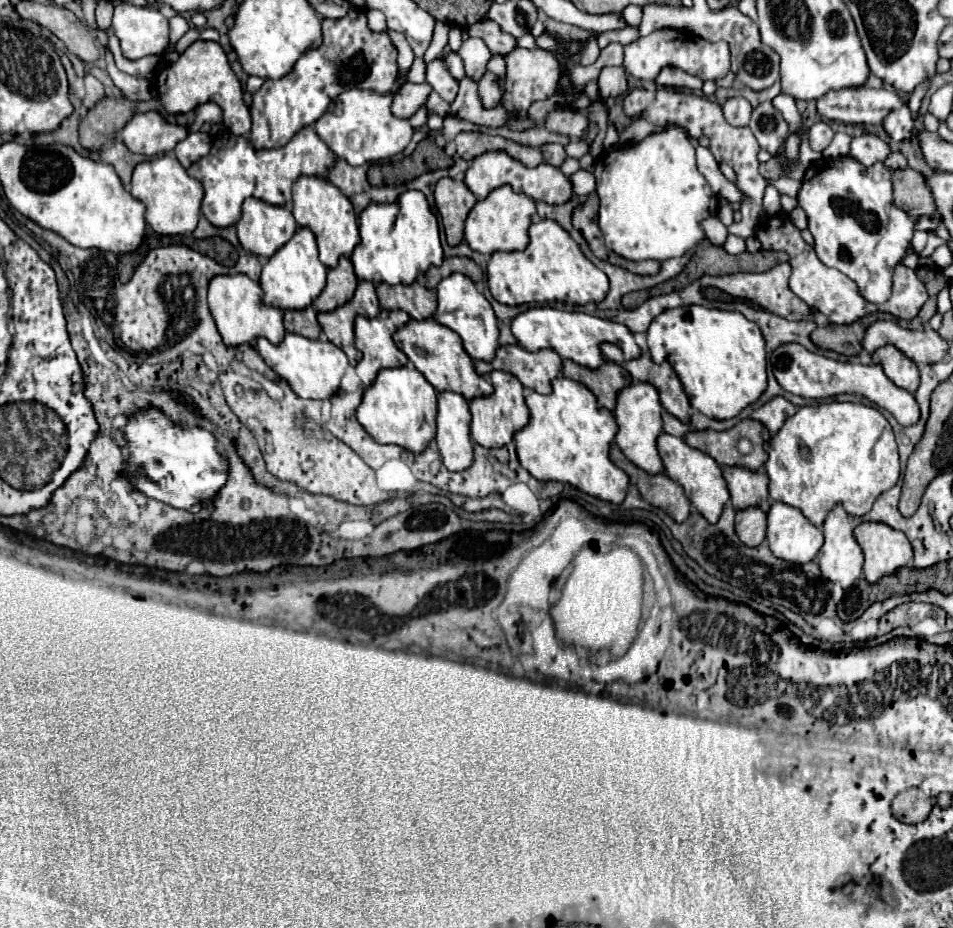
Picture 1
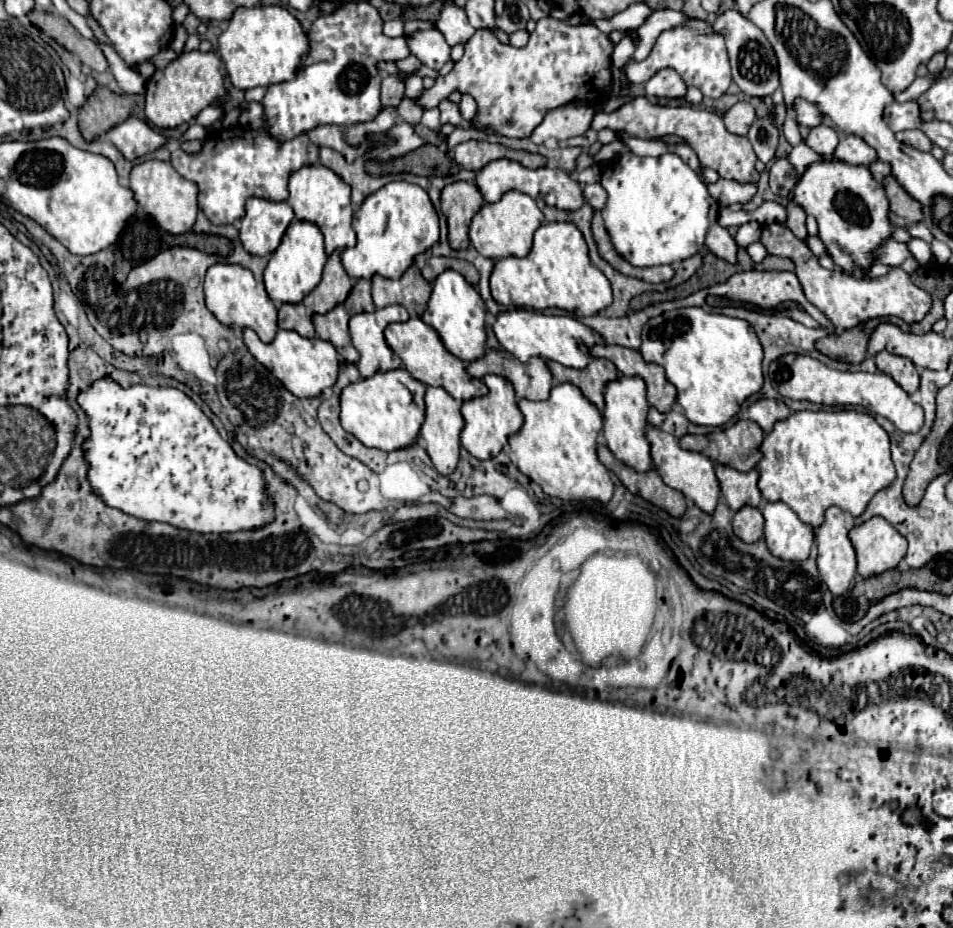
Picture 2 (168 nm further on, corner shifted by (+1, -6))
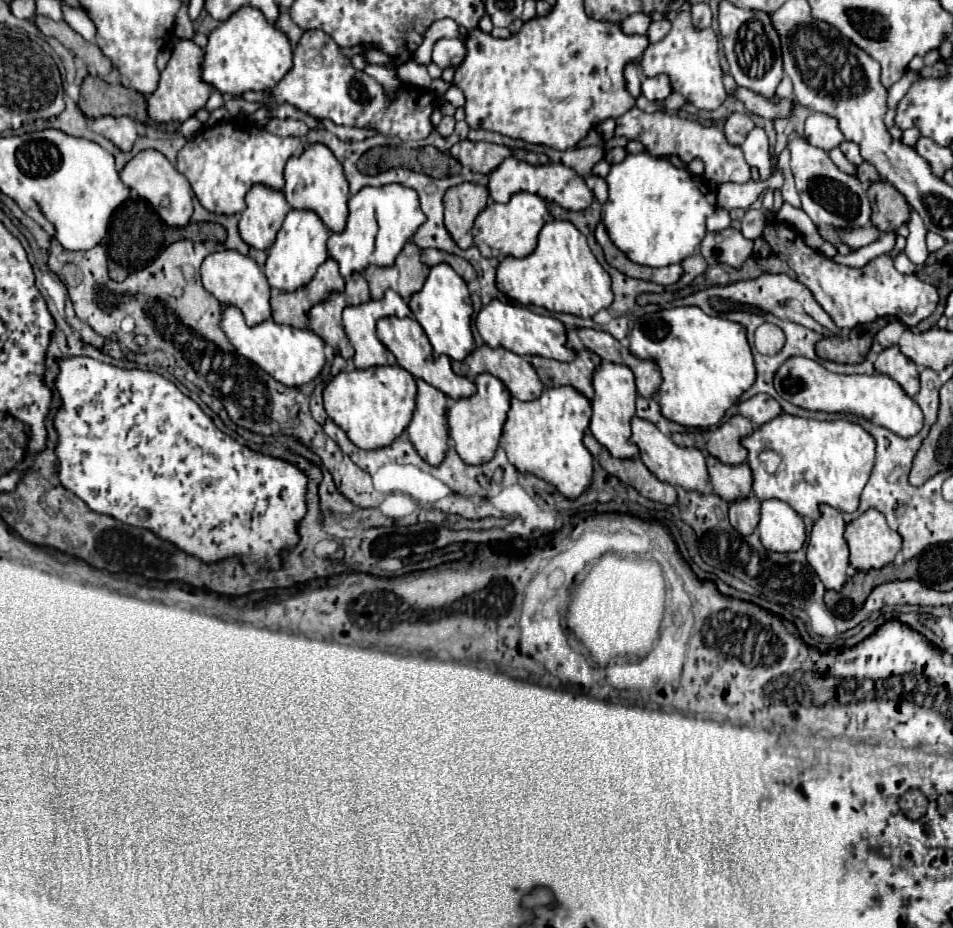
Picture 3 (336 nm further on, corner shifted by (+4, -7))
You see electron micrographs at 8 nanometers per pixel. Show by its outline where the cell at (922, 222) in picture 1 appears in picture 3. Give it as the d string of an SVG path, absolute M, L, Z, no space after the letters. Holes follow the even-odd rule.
M872 224L866 228L856 228L856 230L844 230L842 232L842 240L850 246L850 248L862 248L868 246L872 242L876 242L880 238L880 230L874 228Z

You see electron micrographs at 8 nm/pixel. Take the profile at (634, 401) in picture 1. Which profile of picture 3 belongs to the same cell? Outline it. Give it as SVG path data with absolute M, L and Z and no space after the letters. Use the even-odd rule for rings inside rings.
M602 362L602 366L594 372L594 390L596 396L592 400L592 420L590 420L590 432L594 438L614 456L614 458L636 458L638 446L632 442L630 432L630 420L636 416L636 384L634 374L628 366L622 364L610 364Z

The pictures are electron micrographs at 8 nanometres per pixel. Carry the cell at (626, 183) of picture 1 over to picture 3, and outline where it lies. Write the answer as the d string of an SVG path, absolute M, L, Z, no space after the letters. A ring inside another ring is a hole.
M628 154L620 164L612 164L606 176L608 200L602 204L602 222L608 230L610 240L636 264L640 266L670 266L680 264L684 258L692 256L706 234L706 218L714 212L712 196L706 194L706 184L690 174L688 170L674 168L664 158L652 158L650 154Z

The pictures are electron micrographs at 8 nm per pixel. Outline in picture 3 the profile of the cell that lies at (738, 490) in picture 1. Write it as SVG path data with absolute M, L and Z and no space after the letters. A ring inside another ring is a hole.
M708 456L708 474L712 480L712 488L722 500L726 502L736 502L746 498L752 492L752 470L748 464L740 466L728 466L722 464L720 460Z

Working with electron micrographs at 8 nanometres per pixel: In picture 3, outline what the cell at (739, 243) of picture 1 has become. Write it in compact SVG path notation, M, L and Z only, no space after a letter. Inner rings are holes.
M746 210L744 218L742 218L742 236L746 236L748 240L756 240L758 236L762 236L766 228L766 216L762 210Z

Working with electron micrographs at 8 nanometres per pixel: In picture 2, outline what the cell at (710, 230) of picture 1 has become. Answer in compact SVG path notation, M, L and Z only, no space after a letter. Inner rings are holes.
M713 223L713 225L709 227L709 231L707 231L705 245L707 245L707 249L709 249L713 255L717 255L717 257L721 257L721 259L725 259L725 261L729 261L729 263L737 263L739 245L735 243L735 239L731 237L731 233L729 233L725 227Z

